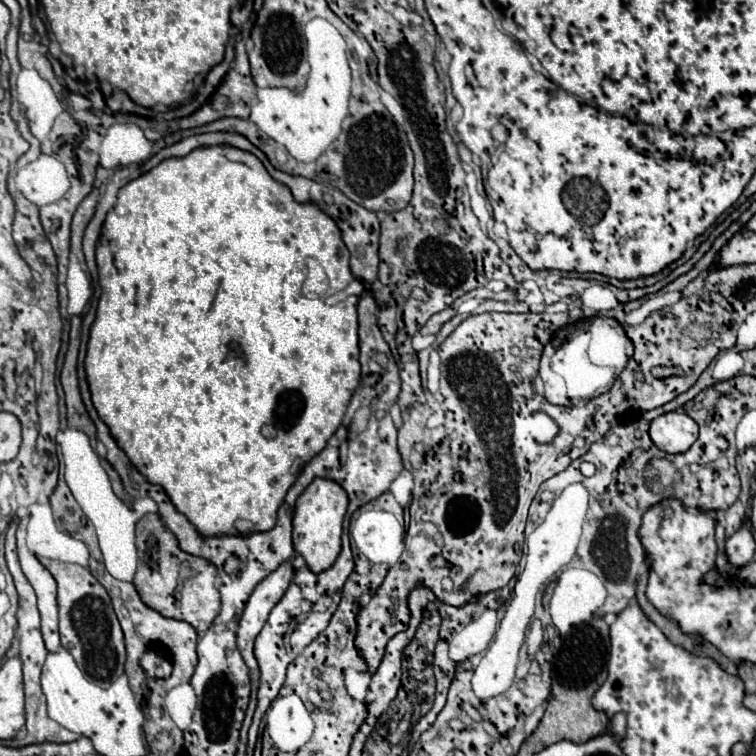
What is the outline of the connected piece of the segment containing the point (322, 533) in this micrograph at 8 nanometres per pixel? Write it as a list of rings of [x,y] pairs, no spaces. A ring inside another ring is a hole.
[[[314,479],[296,501],[294,509],[294,529],[292,543],[296,553],[300,553],[312,573],[322,573],[330,569],[342,549],[342,521],[348,507],[346,491],[332,479]]]

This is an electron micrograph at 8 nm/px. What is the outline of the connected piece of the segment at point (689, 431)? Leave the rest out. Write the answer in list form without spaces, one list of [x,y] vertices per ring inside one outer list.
[[[670,411],[650,423],[650,439],[664,453],[684,453],[698,437],[698,425],[686,413]]]

